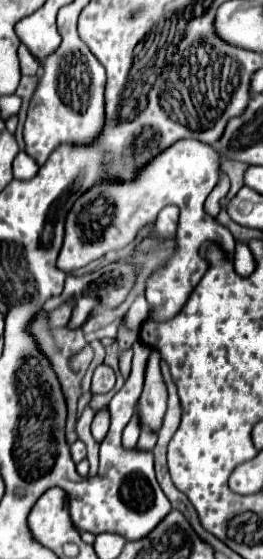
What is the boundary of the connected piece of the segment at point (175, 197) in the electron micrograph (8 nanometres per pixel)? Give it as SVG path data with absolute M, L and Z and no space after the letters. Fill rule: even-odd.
M183 139L161 153L157 161L151 161L145 169L141 169L133 183L101 183L89 189L89 193L85 193L67 215L65 241L57 257L57 269L71 273L87 265L89 261L95 261L105 253L131 243L137 231L145 227L147 221L153 221L165 205L177 205L181 209L181 218L175 237L176 251L161 269L151 273L151 285L145 287L151 317L155 321L167 321L169 317L179 313L179 309L185 305L191 291L209 267L207 261L203 261L203 257L199 255L199 247L207 239L217 239L225 253L233 257L233 235L215 217L203 211L203 203L217 185L219 173L221 161L217 149L195 139Z

